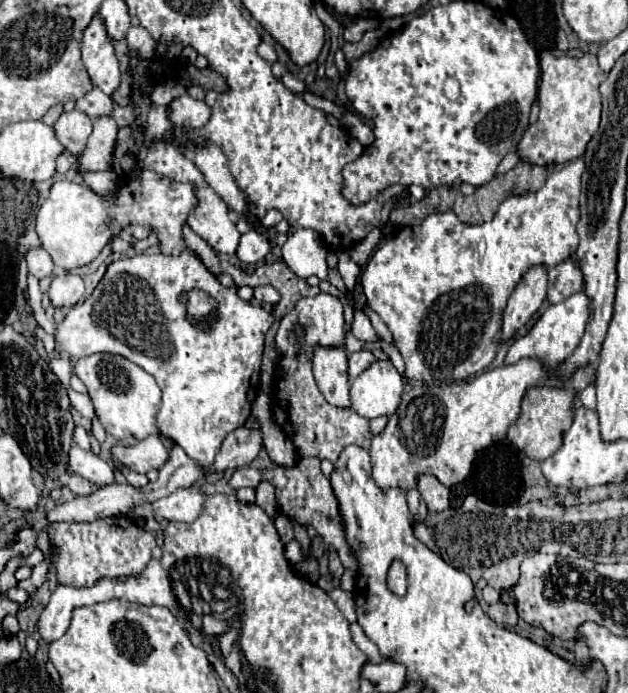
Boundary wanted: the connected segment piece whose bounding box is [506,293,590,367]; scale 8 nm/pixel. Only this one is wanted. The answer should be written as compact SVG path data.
M574 293L566 301L562 301L558 305L550 305L544 311L544 315L536 321L536 325L530 329L530 333L512 343L512 347L506 355L506 363L518 363L524 357L538 357L552 367L552 365L566 361L578 347L588 319L590 319L590 299L586 293Z

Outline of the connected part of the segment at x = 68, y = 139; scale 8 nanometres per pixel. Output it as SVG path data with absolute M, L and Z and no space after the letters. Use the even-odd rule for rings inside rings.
M72 109L68 113L64 111L60 119L54 123L54 129L56 129L56 137L66 147L66 151L74 155L82 155L86 141L92 133L92 119L80 113L78 109Z

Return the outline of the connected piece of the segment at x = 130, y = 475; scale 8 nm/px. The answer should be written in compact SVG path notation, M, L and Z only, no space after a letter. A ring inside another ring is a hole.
M124 469L122 473L124 473L126 481L128 481L132 487L144 487L144 485L148 485L148 477L146 477L146 475L140 475L140 473L132 471L132 469Z

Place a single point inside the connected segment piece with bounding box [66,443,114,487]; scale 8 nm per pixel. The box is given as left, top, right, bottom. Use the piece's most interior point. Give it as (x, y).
(84, 463)

